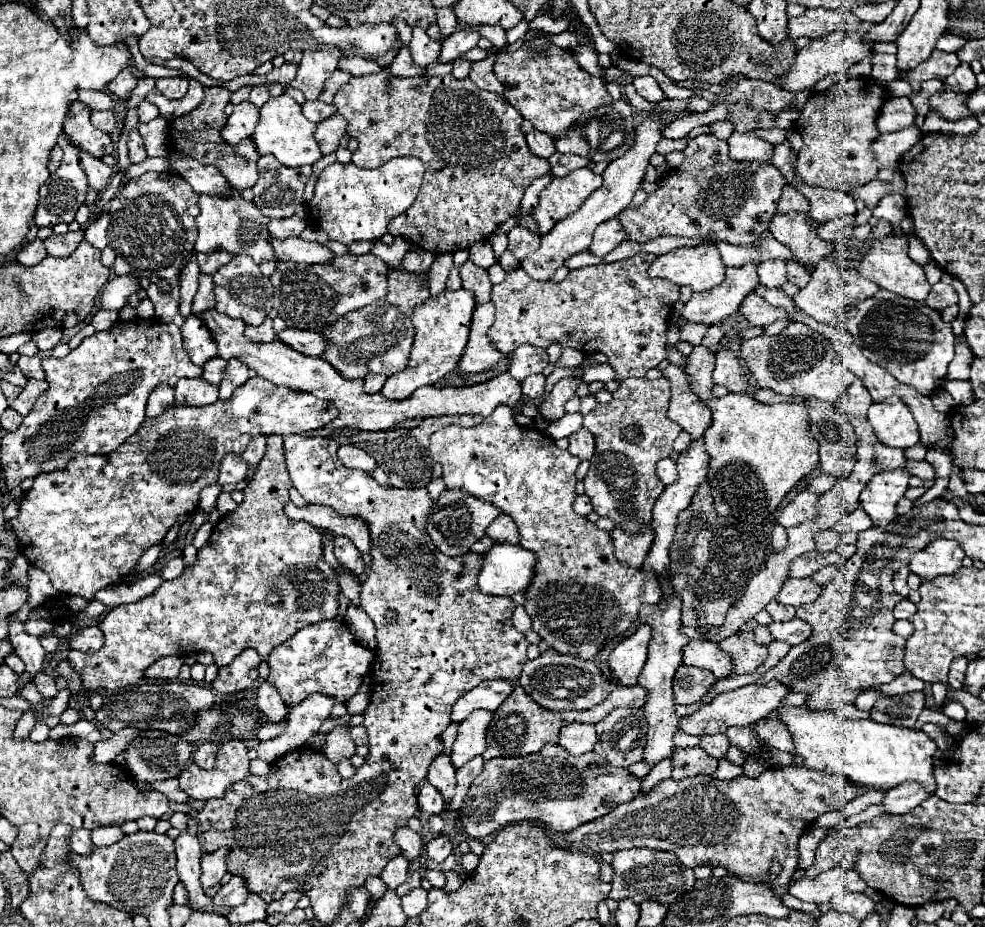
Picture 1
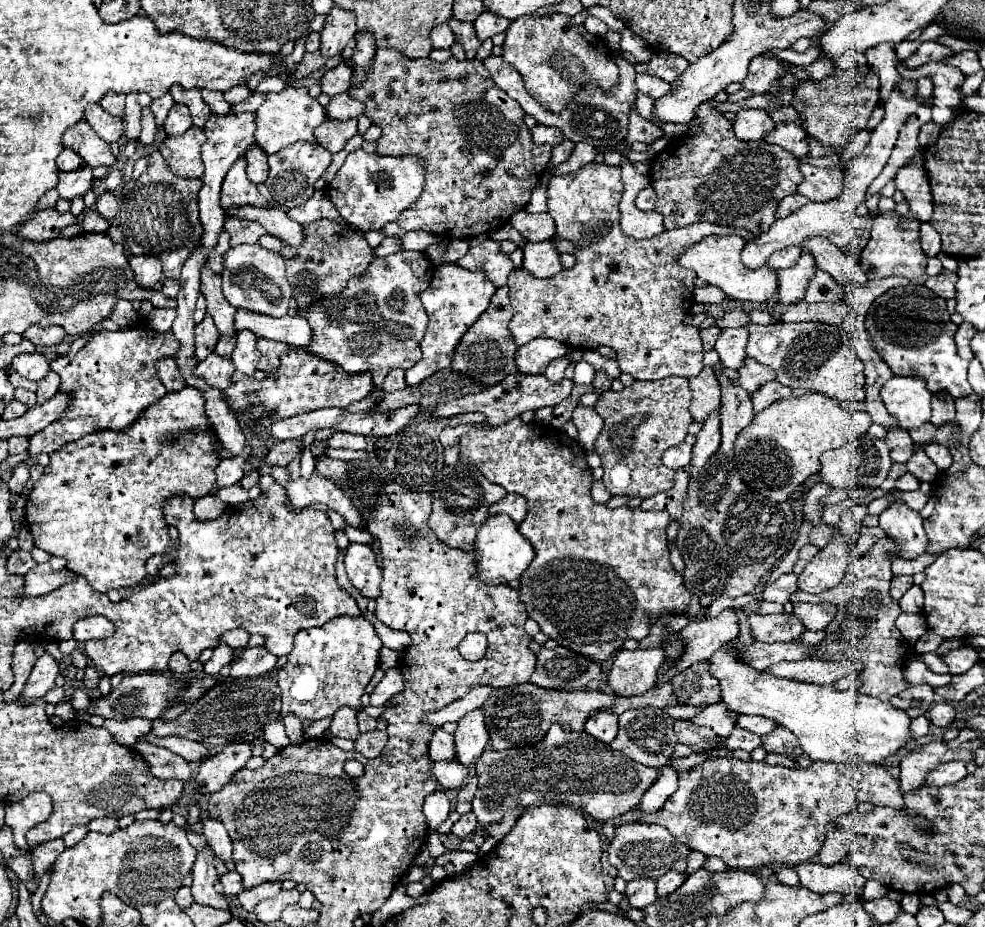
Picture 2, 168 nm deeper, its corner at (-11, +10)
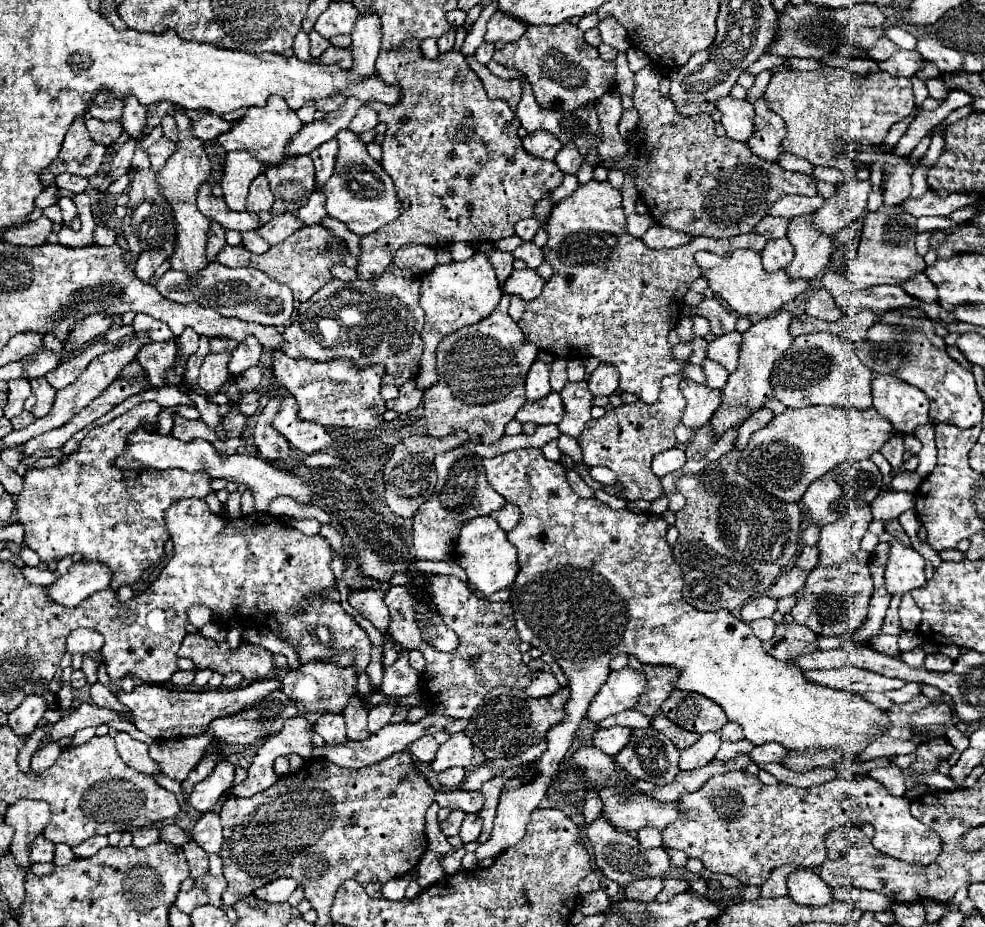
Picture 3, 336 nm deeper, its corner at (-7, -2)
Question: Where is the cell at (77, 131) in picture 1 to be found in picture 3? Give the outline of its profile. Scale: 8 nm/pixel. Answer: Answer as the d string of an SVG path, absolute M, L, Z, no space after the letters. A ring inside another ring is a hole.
M87 118L85 126L87 126L91 138L95 142L99 142L99 144L105 144L105 146L113 144L121 136L121 132L123 132L123 126L121 126L119 120L103 122L103 120L95 120L95 118Z

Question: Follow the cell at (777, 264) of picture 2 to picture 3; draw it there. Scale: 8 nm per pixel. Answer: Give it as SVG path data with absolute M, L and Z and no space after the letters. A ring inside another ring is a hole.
M787 238L769 240L765 250L761 252L761 258L763 258L763 268L767 272L775 272L777 268L787 268L793 260L793 246Z

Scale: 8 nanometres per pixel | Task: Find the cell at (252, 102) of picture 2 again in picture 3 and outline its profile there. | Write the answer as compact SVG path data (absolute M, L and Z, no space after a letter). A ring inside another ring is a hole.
M207 114L207 116L191 120L191 134L195 138L199 138L201 142L213 142L213 140L217 140L217 136L221 132L227 132L231 124L233 122L225 122L223 118Z

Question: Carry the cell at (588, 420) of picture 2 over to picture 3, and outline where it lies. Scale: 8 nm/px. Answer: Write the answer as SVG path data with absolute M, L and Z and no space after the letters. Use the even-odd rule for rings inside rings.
M569 382L561 390L565 416L557 424L561 434L569 434L573 438L581 436L581 430L591 420L591 408L593 408L593 394L587 388L587 382Z

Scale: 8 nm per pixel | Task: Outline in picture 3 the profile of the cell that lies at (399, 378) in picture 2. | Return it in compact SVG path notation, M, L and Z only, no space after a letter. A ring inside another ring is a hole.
M407 380L401 388L399 388L401 396L397 400L389 400L387 402L387 408L389 410L395 410L397 414L407 414L411 412L413 408L417 408L421 404L421 398L423 398L423 390L417 388L415 380Z

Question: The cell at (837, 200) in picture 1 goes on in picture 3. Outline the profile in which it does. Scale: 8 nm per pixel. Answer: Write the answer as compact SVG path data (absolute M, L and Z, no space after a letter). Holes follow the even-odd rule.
M783 196L781 200L773 202L769 208L769 216L781 216L781 218L795 218L801 214L813 214L817 208L821 208L825 200L821 196L805 198L805 196Z

